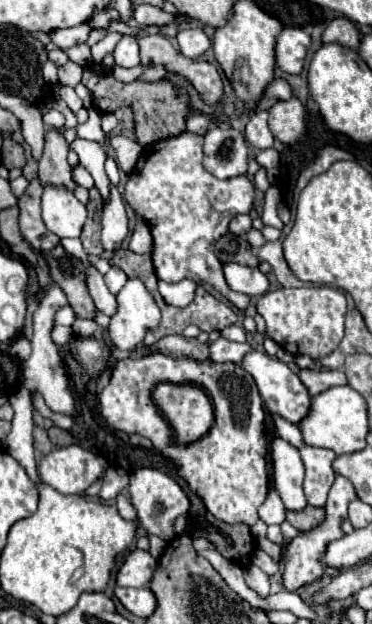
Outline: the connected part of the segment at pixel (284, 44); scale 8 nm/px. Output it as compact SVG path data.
M284 27L276 37L276 67L288 75L296 75L304 67L310 35L300 27Z

